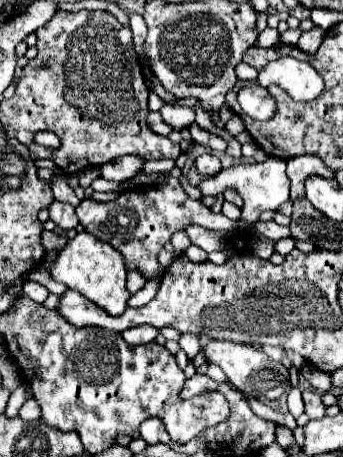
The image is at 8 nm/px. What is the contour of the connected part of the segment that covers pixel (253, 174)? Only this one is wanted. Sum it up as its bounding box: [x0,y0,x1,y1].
[200,157,290,223]

